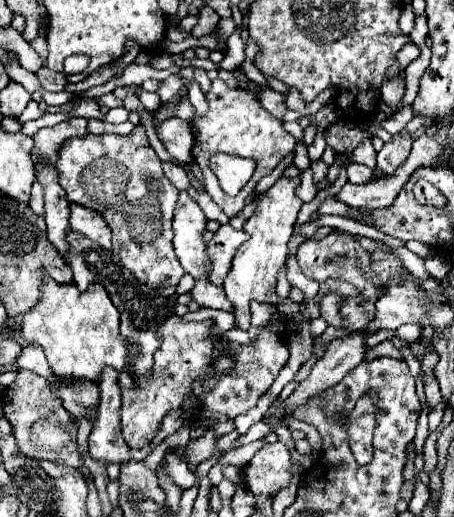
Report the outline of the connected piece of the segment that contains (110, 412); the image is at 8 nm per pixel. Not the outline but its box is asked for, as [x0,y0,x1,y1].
[88,368,152,462]

